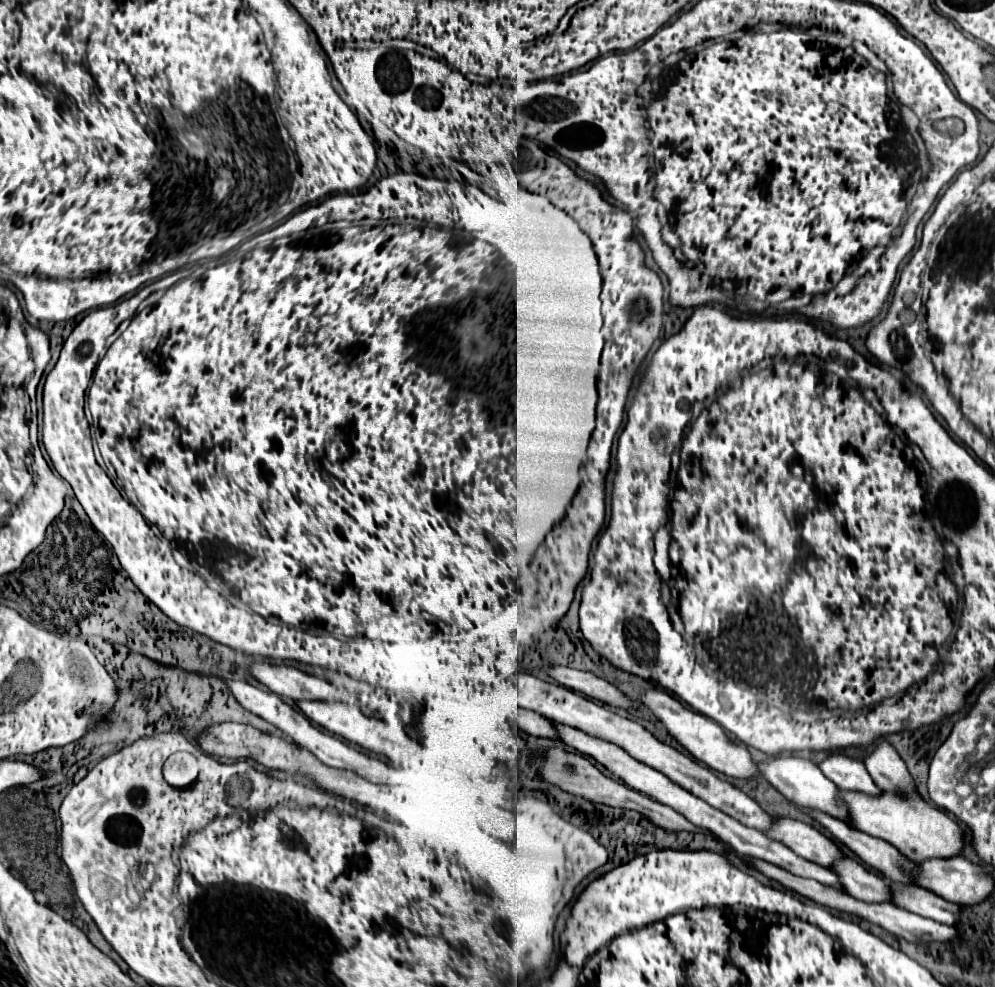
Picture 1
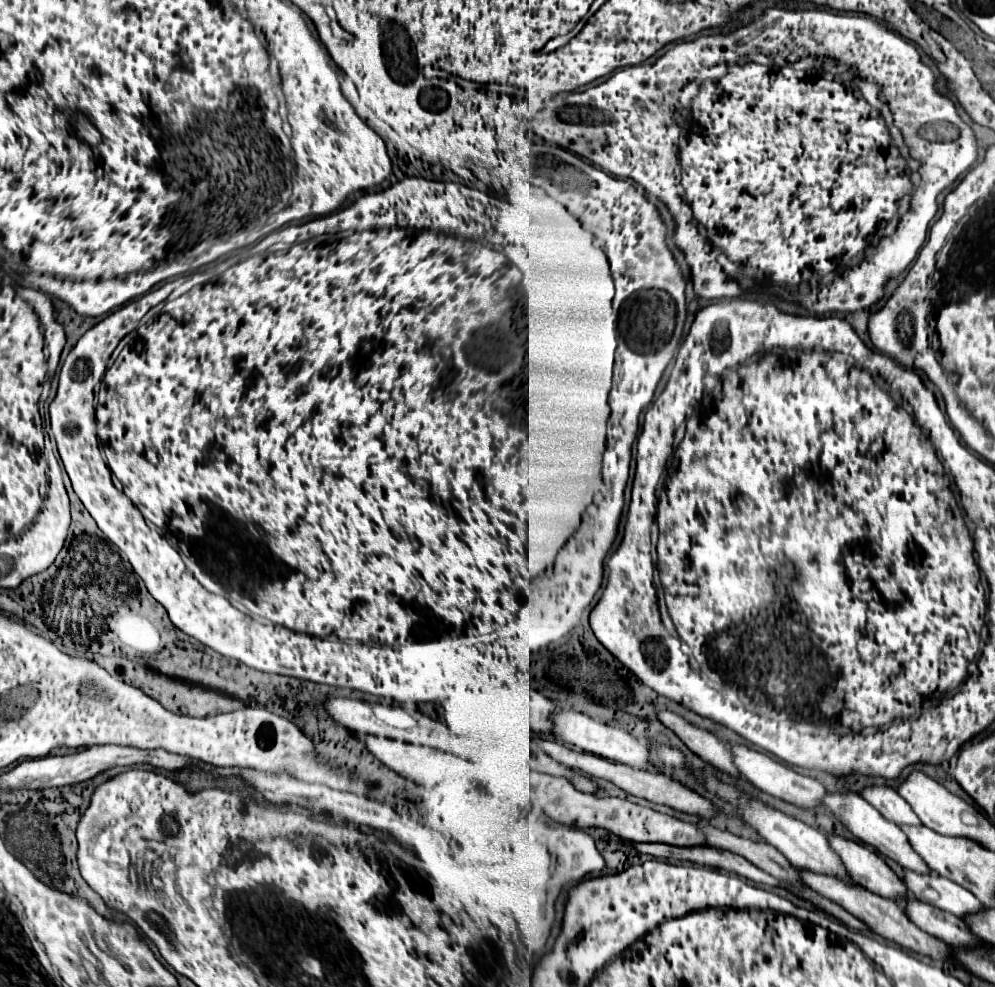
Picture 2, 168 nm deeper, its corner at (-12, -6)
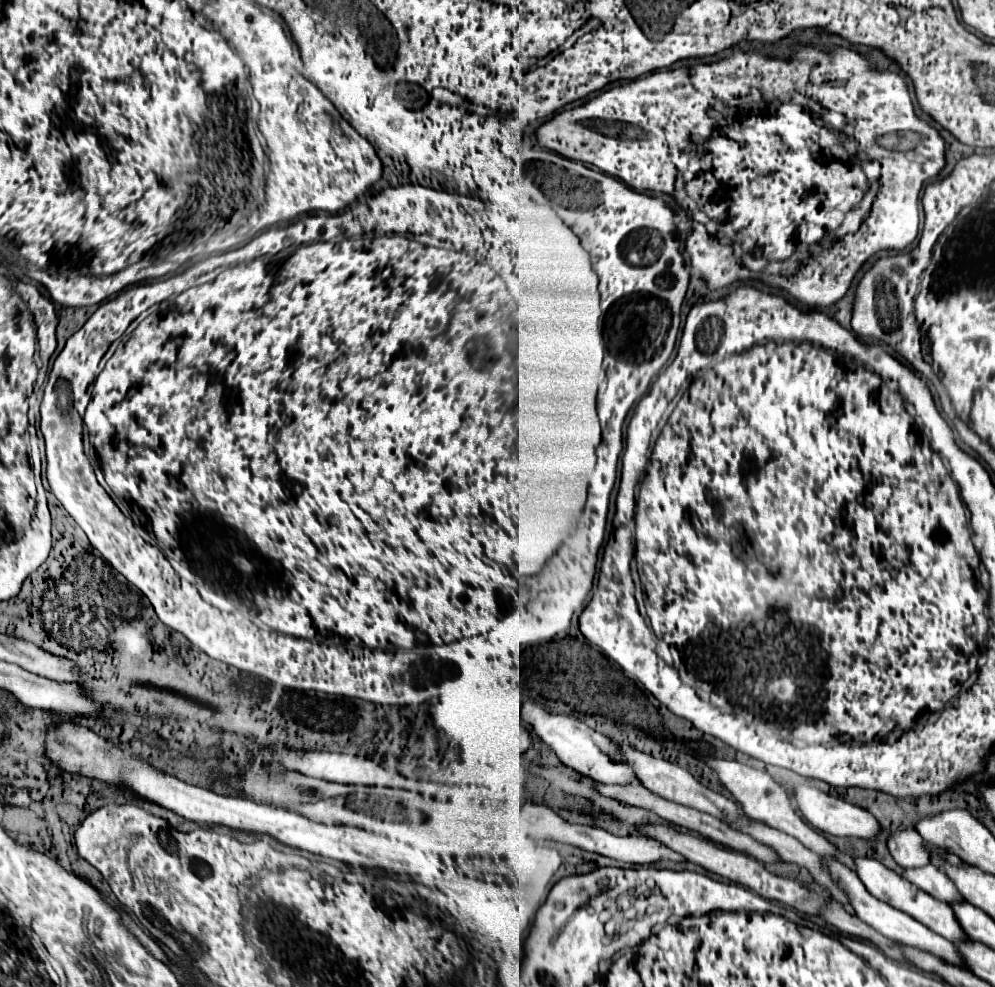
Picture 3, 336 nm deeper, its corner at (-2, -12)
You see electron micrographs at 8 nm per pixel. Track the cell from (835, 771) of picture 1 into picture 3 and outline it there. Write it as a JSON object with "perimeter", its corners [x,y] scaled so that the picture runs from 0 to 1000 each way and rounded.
{"perimeter":[[[905,839],[894,845],[892,861],[907,879],[921,879],[933,875],[931,853],[919,839]]]}

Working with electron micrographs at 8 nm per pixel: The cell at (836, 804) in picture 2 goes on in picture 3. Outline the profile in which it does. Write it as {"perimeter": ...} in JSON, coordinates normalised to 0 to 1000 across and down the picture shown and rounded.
{"perimeter":[[[937,875],[909,881],[909,890],[911,890],[913,894],[917,894],[919,898],[927,900],[929,904],[933,904],[935,908],[947,912],[947,914],[967,912],[967,908],[963,906],[963,902],[959,900],[959,896],[951,890],[951,886],[947,886],[947,883],[945,883],[943,879],[939,879]]]}

